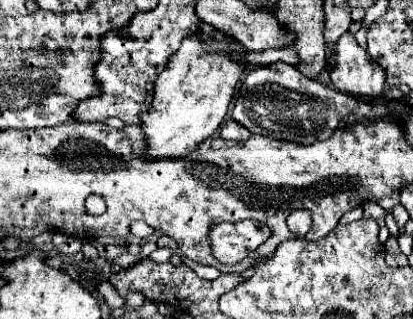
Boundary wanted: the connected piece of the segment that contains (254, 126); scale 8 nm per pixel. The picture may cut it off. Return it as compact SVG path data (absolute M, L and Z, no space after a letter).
M275 62L269 66L253 68L247 74L247 78L241 82L241 92L233 106L231 118L249 128L253 134L289 140L295 144L313 144L317 140L327 140L337 128L339 120L347 114L357 114L371 120L377 116L385 116L387 108L383 104L369 106L363 100L355 100L349 94L305 78L291 64Z

